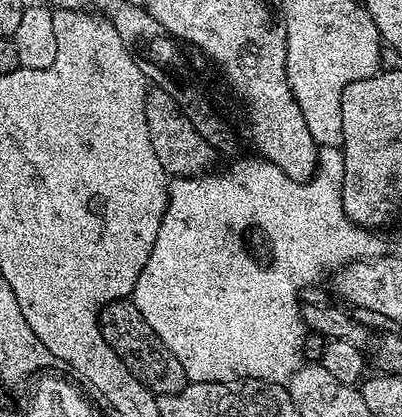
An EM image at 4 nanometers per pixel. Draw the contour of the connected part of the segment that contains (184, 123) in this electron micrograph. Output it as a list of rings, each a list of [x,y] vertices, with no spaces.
[[[152,87],[146,91],[144,111],[147,120],[148,135],[151,138],[152,152],[159,159],[165,174],[171,178],[196,177],[212,166],[217,151],[195,128],[183,108],[169,93],[162,89]]]

